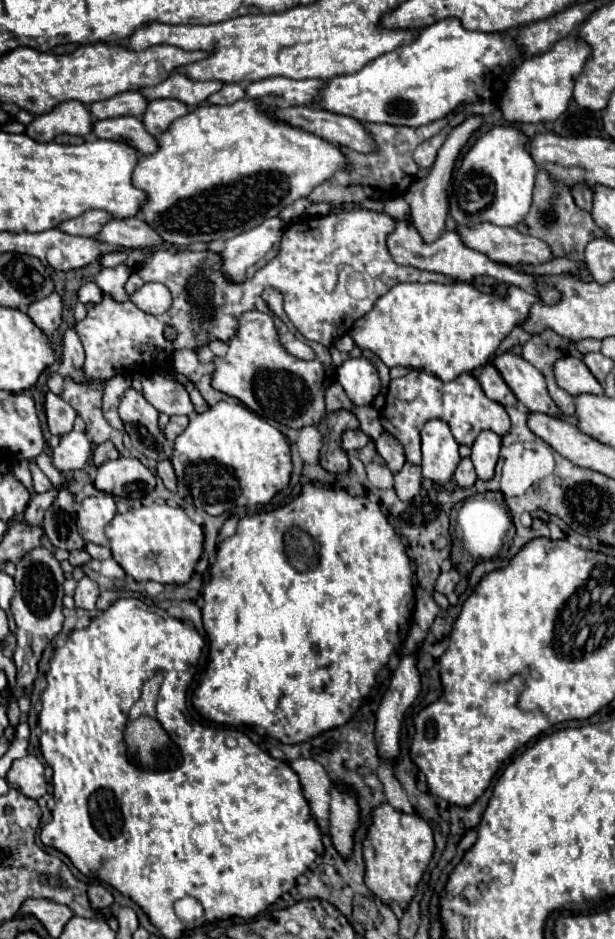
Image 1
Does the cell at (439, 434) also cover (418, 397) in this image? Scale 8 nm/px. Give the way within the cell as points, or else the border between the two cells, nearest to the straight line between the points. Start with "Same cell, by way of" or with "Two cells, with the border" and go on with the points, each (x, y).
Two cells, with the border (421, 465), (420, 431), (427, 420), (438, 418), (447, 422), (455, 440), (460, 445)

